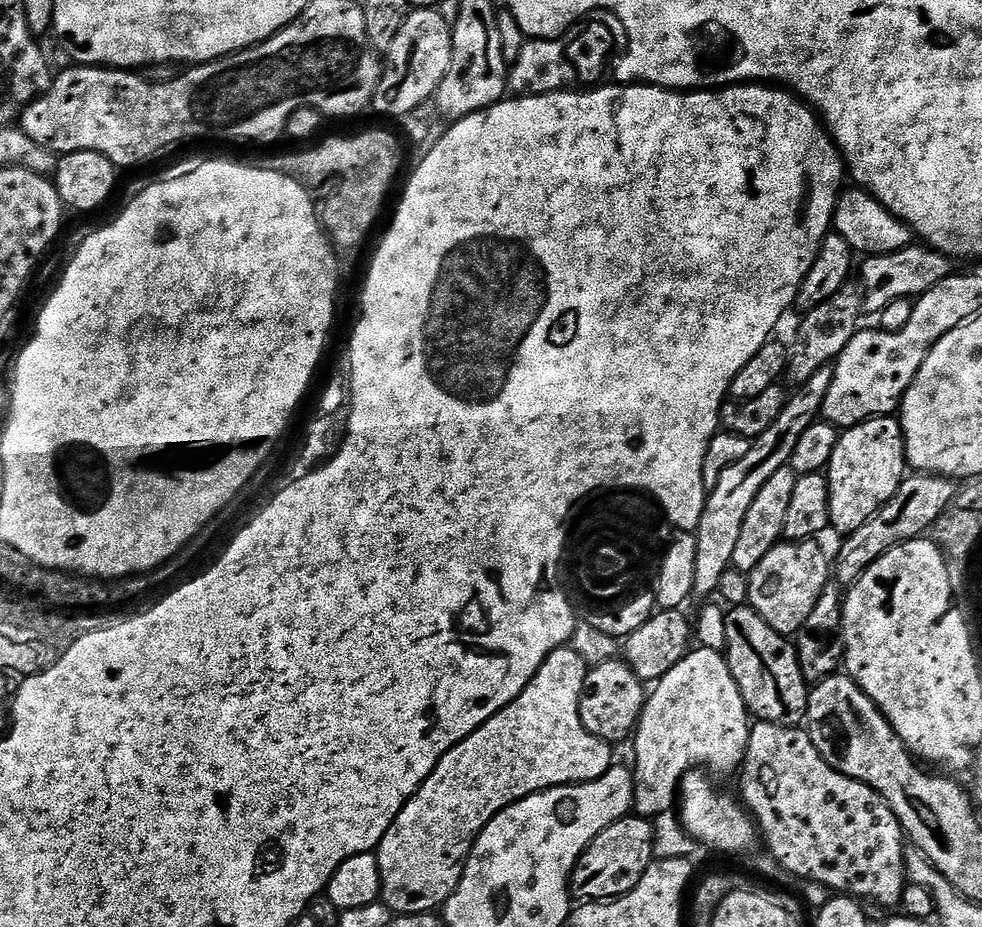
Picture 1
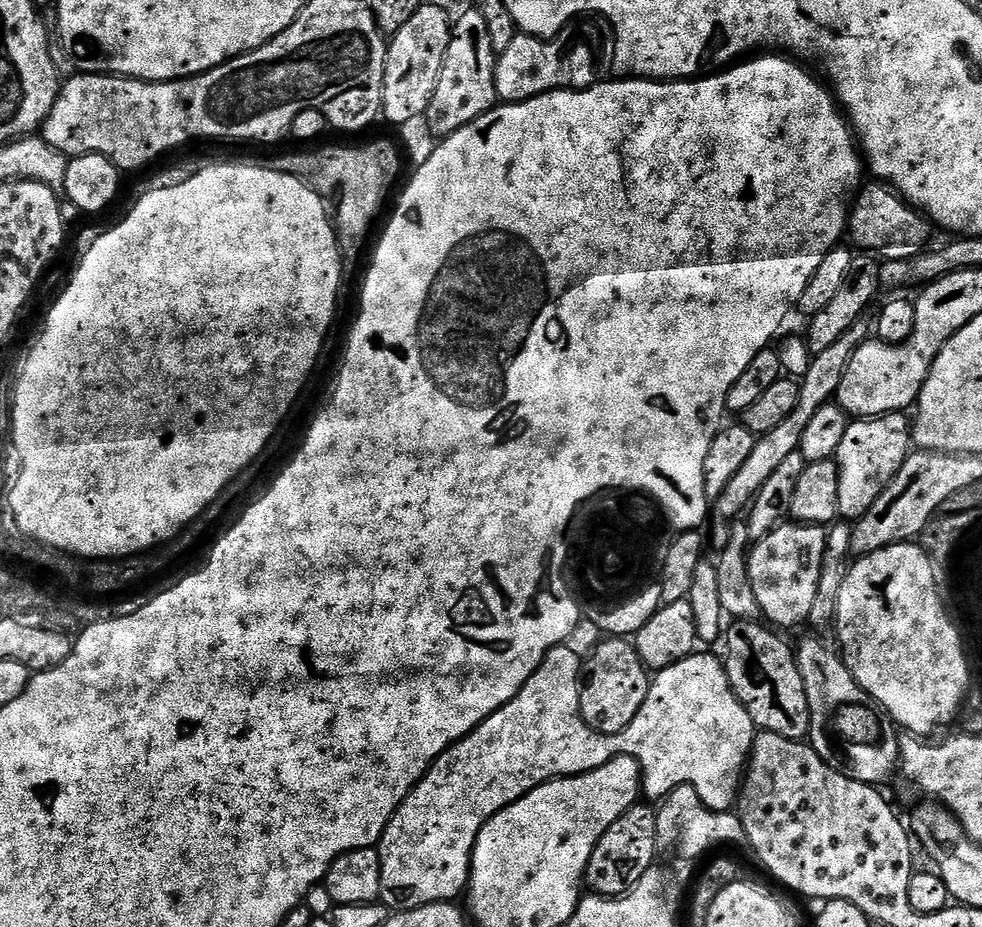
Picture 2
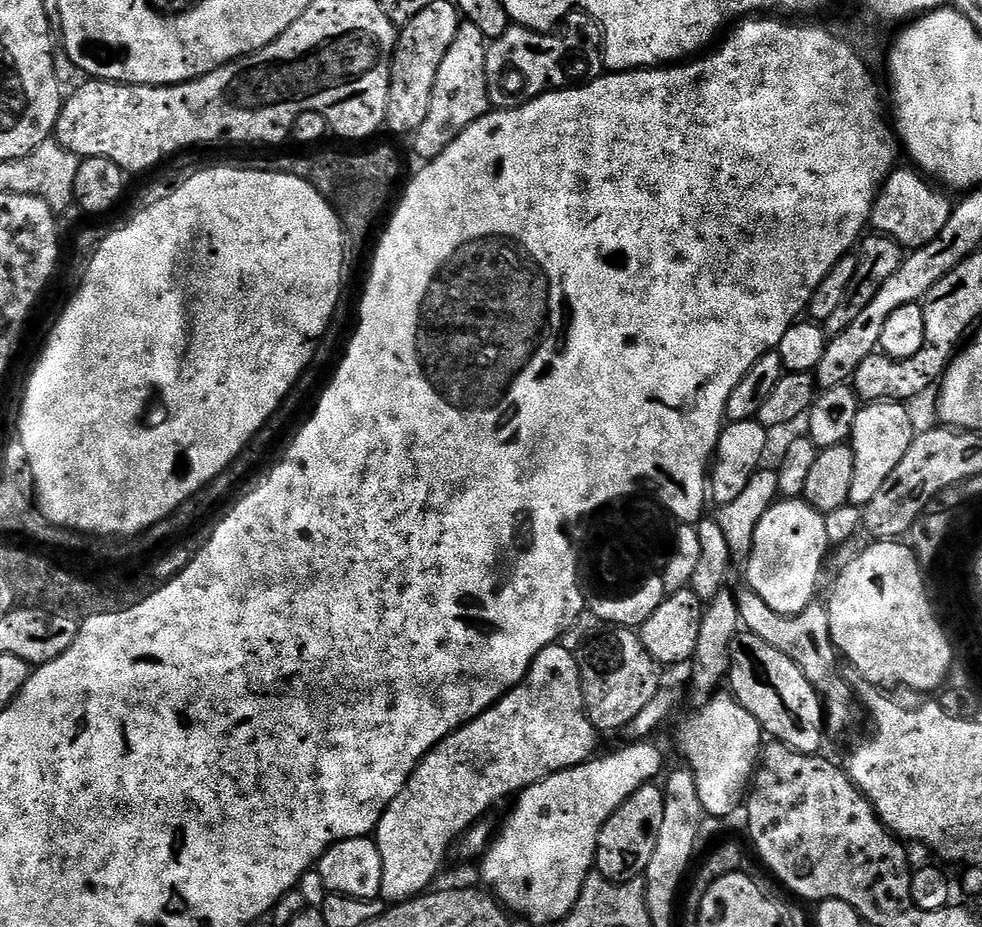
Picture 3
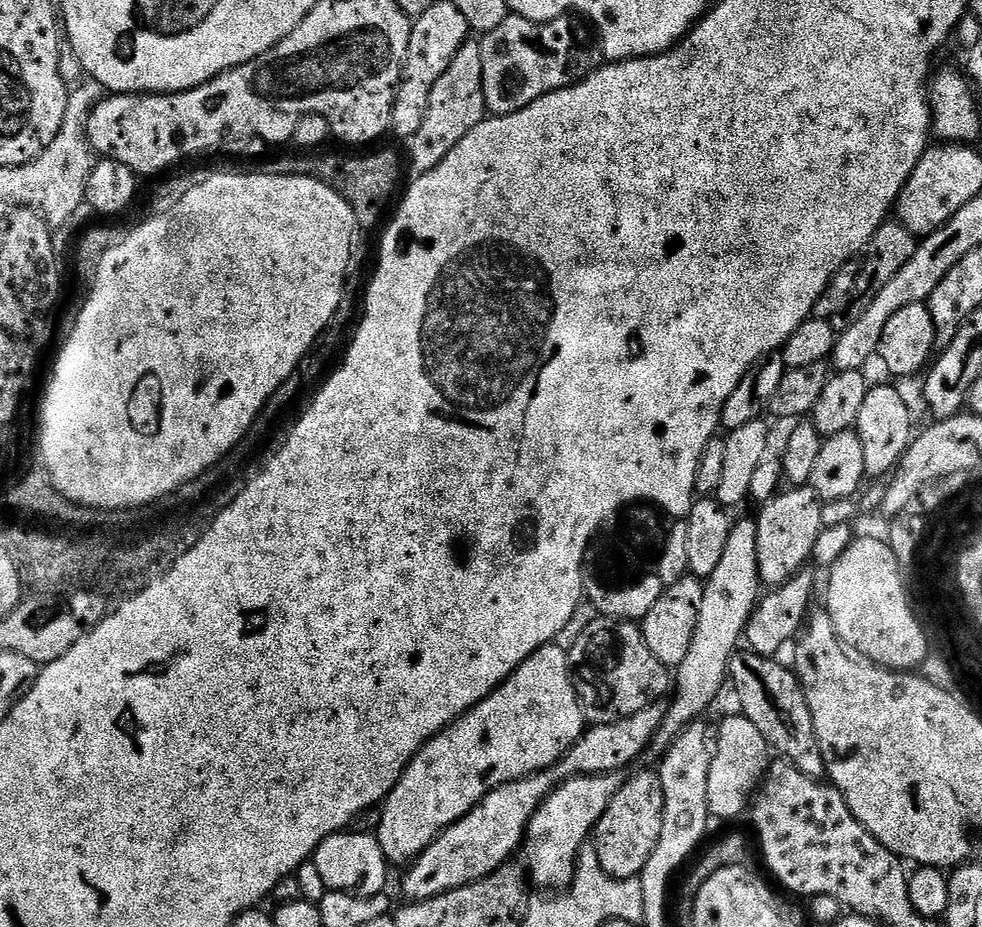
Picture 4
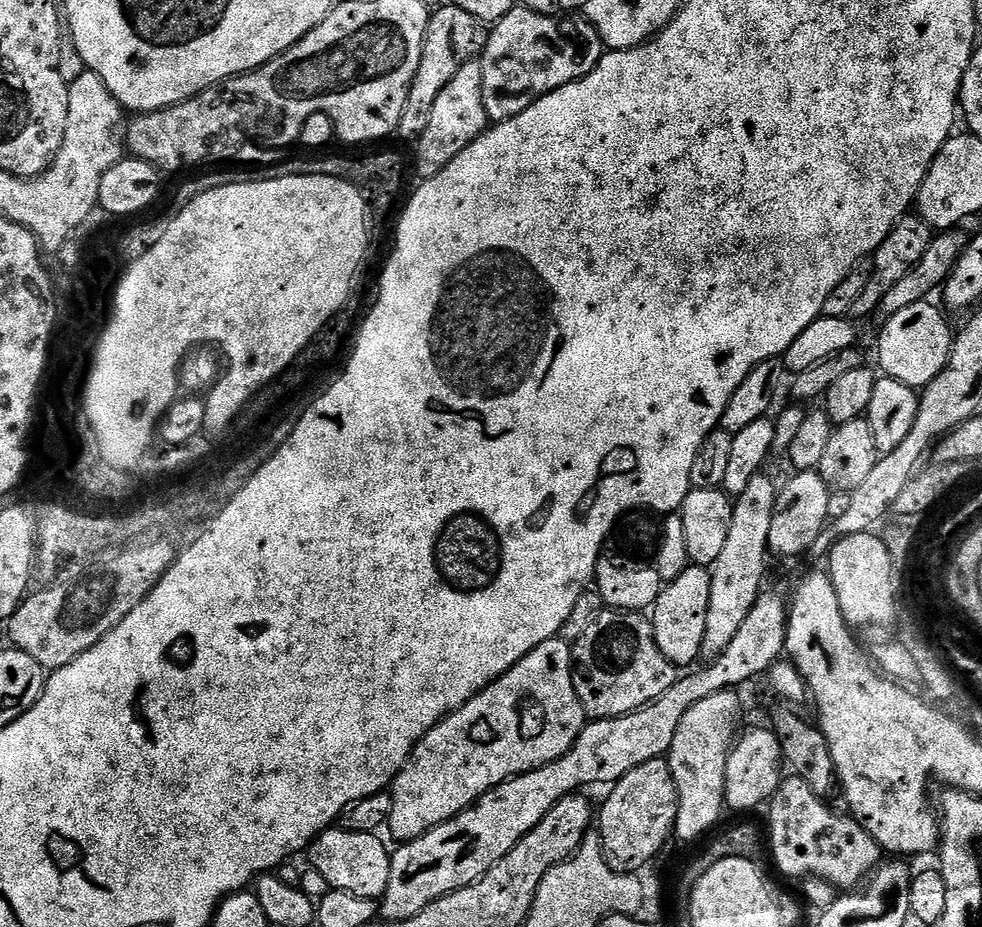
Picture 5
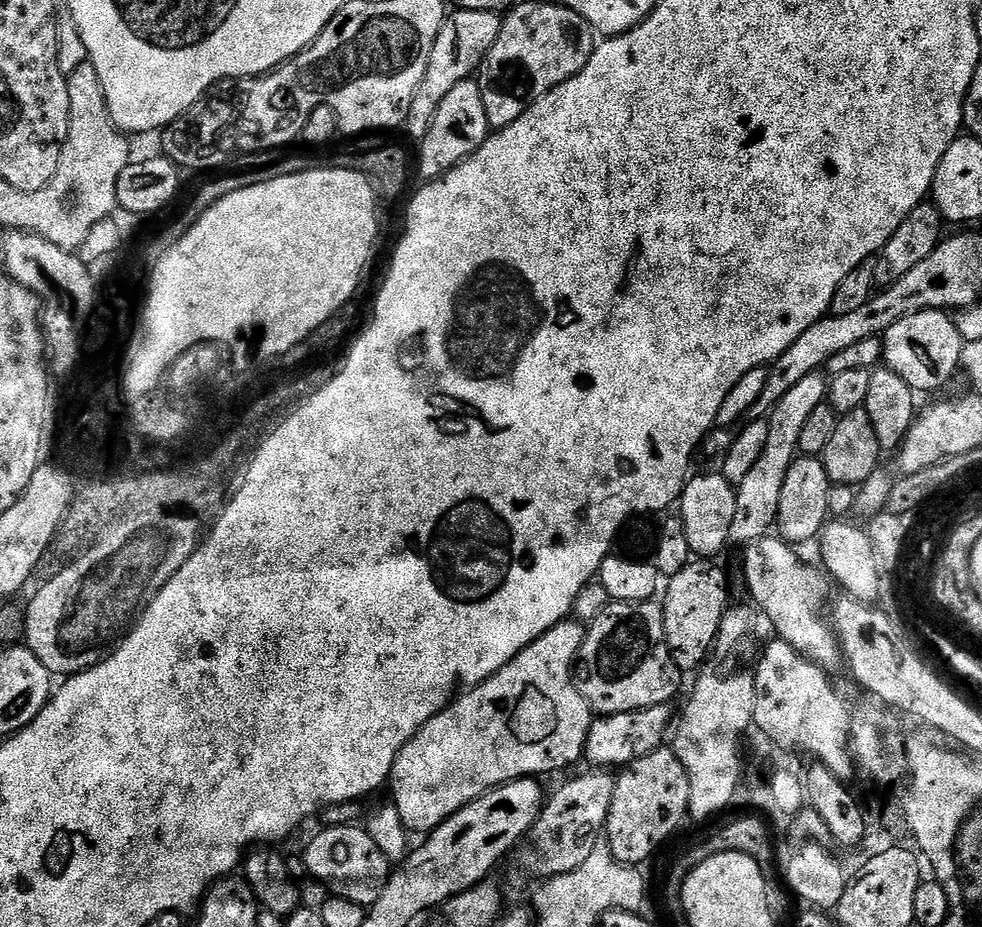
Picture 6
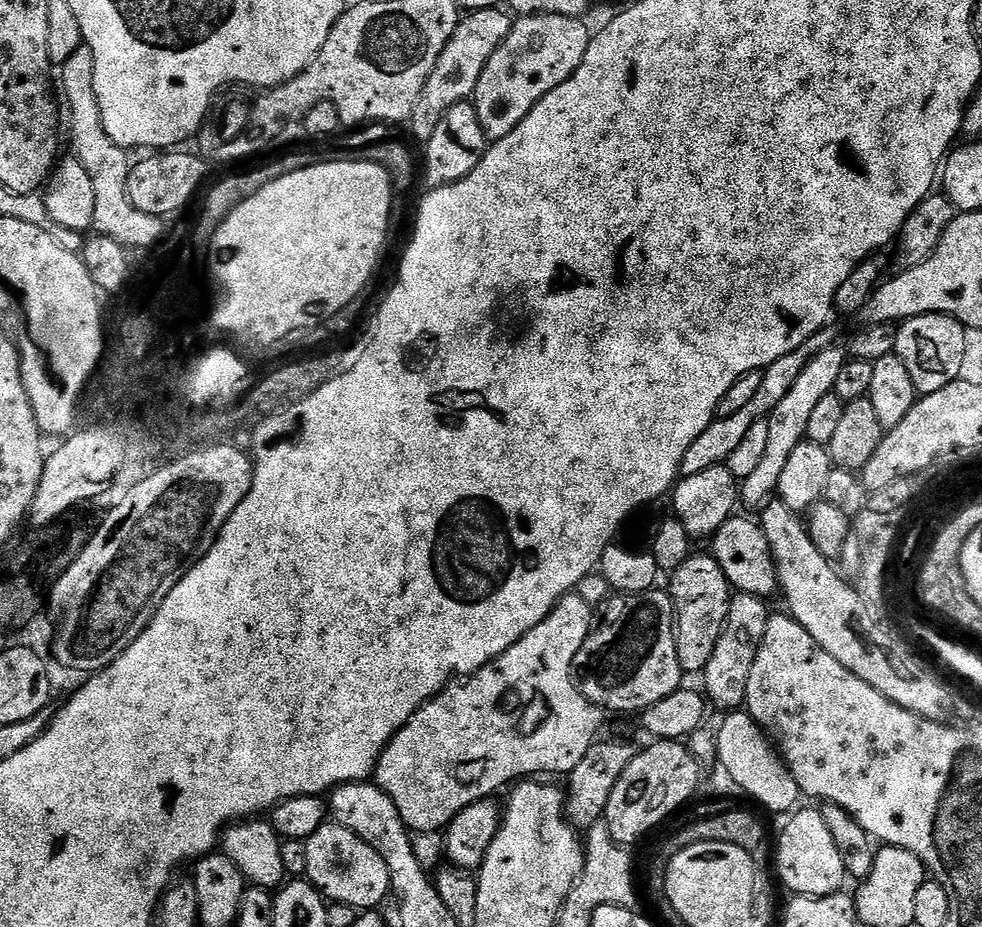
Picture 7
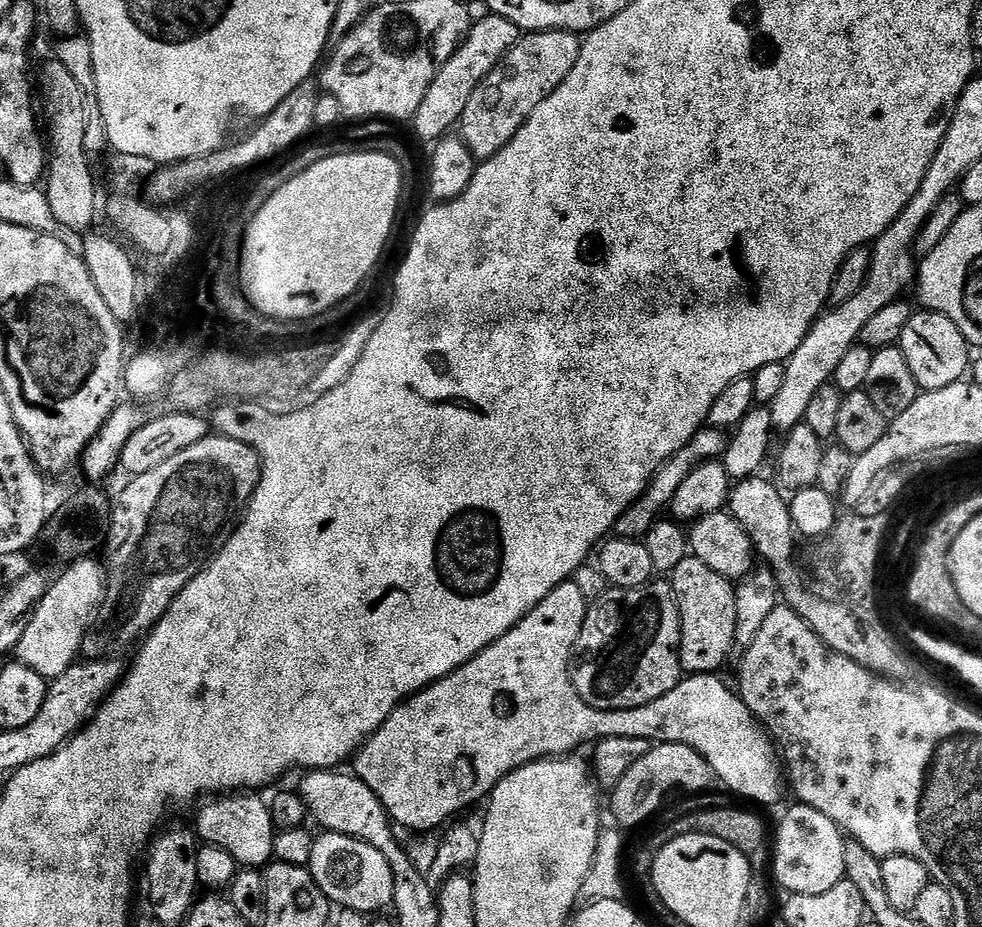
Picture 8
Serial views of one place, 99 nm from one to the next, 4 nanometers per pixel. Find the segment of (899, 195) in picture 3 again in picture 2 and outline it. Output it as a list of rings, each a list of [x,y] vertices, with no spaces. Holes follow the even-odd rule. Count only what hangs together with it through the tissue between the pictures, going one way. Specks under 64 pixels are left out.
[[[868,182],[856,193],[848,217],[847,235],[857,249],[884,260],[912,260],[929,247],[933,225],[927,216],[883,182]]]

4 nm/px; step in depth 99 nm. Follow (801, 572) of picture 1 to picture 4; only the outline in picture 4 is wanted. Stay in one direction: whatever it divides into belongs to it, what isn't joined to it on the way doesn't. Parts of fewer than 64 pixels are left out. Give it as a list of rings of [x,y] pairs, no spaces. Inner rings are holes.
[[[792,486],[775,495],[759,509],[756,520],[758,530],[758,570],[760,583],[764,586],[779,586],[812,559],[812,551],[819,534],[825,529],[822,520],[822,501],[810,486]]]

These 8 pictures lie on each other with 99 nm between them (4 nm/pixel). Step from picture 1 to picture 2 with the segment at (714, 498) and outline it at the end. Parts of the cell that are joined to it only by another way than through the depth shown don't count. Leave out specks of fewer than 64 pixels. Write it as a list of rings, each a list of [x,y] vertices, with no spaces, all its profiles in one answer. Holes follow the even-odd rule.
[[[861,322],[850,326],[850,330],[846,330],[846,334],[842,334],[842,338],[838,338],[838,342],[834,342],[827,350],[822,350],[822,354],[812,357],[810,370],[806,370],[806,374],[799,377],[800,397],[798,406],[794,406],[790,418],[786,418],[786,422],[781,422],[776,429],[770,430],[770,434],[757,439],[754,454],[750,454],[750,458],[746,458],[742,470],[738,470],[738,474],[734,474],[734,478],[730,478],[730,486],[726,486],[726,490],[714,502],[714,520],[716,516],[717,522],[720,523],[712,528],[712,540],[717,544],[717,549],[721,550],[727,546],[730,529],[728,523],[743,517],[751,508],[758,490],[762,490],[762,486],[766,486],[770,474],[774,474],[774,470],[789,454],[800,451],[802,430],[806,430],[806,425],[814,419],[814,414],[818,414],[818,410],[822,410],[822,406],[833,403],[838,386],[842,386],[842,374],[846,374],[849,358],[854,354],[854,350],[858,350],[860,344],[869,339],[870,328],[869,325],[868,328],[866,325],[867,323]]]

